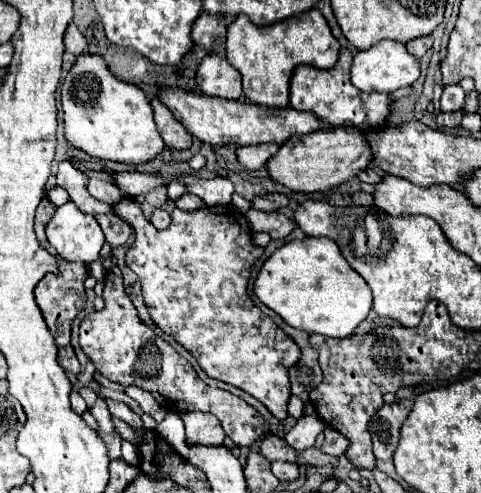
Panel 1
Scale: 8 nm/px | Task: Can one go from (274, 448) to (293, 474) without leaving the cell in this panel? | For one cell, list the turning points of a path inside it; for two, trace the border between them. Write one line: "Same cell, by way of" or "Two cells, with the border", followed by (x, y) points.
Two cells, with the border (271, 462), (297, 462)

